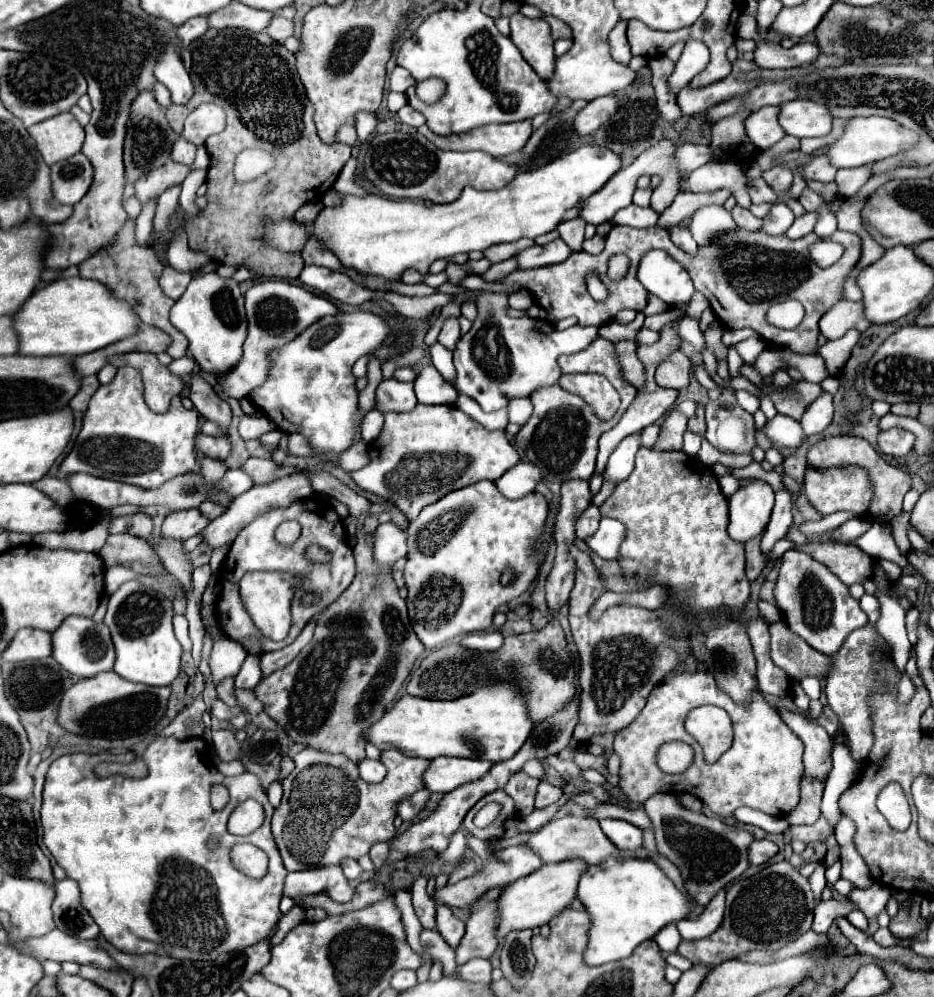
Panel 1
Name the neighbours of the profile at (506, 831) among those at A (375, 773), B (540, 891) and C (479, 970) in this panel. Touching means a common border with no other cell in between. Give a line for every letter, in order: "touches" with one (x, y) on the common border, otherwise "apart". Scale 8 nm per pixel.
A: apart
B: apart
C: apart

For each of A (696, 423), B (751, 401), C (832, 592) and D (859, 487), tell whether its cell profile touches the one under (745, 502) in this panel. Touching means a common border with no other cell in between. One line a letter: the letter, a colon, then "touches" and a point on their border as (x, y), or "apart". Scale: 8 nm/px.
A: apart
B: apart
C: apart
D: apart

